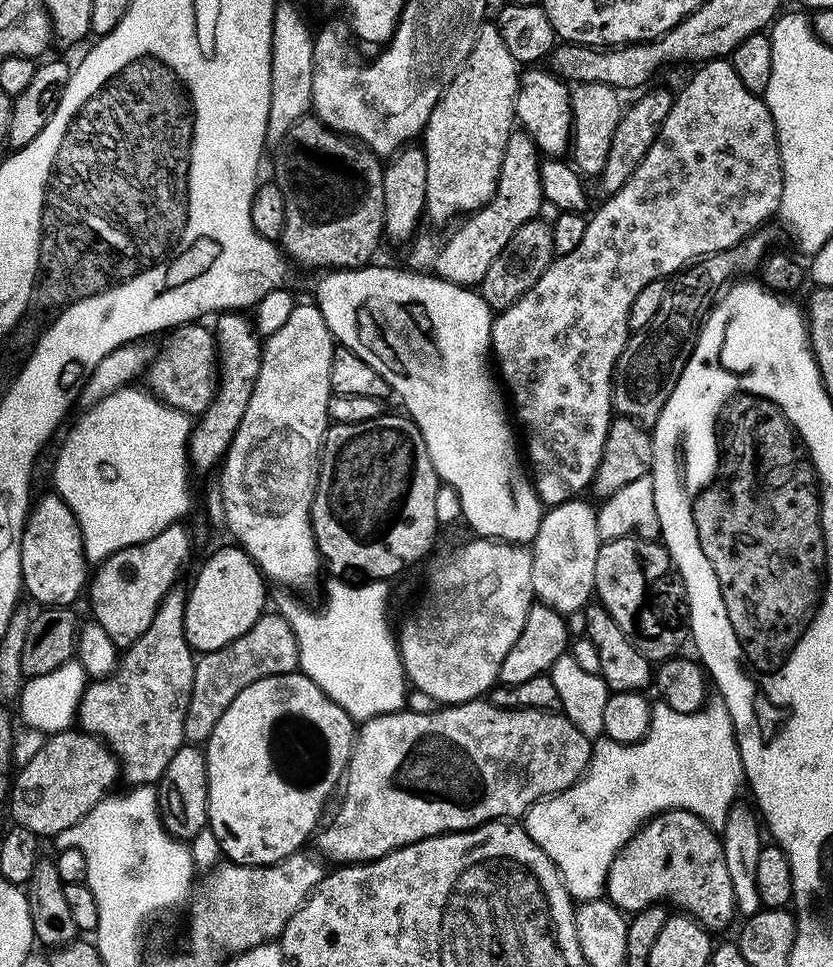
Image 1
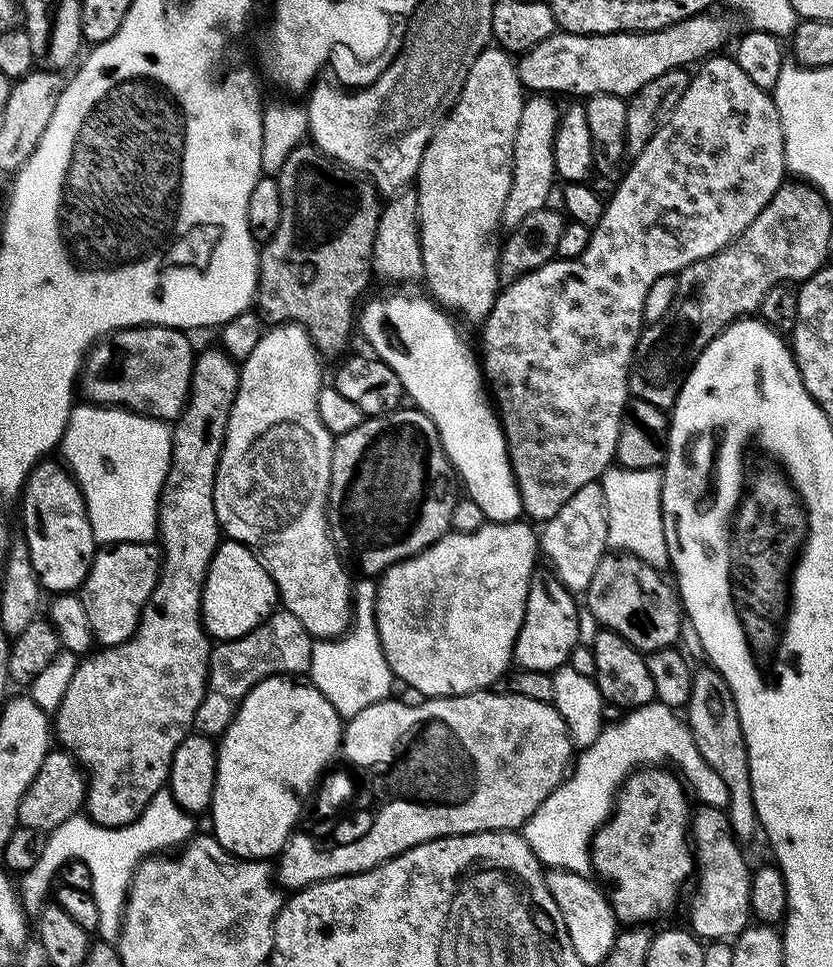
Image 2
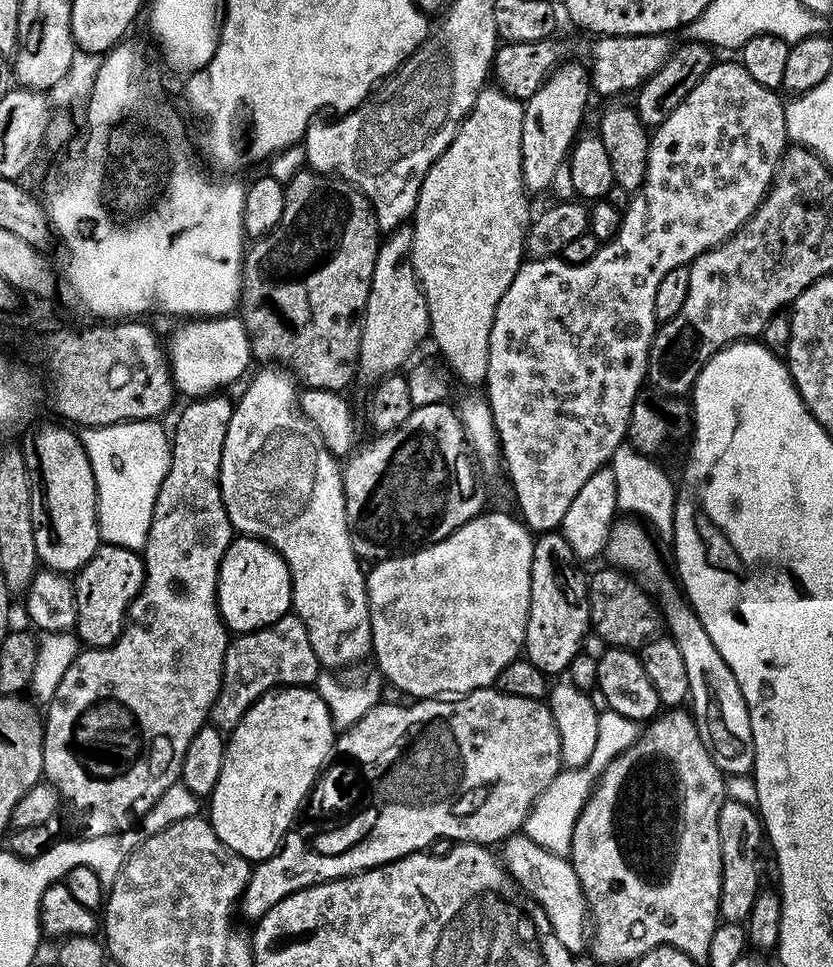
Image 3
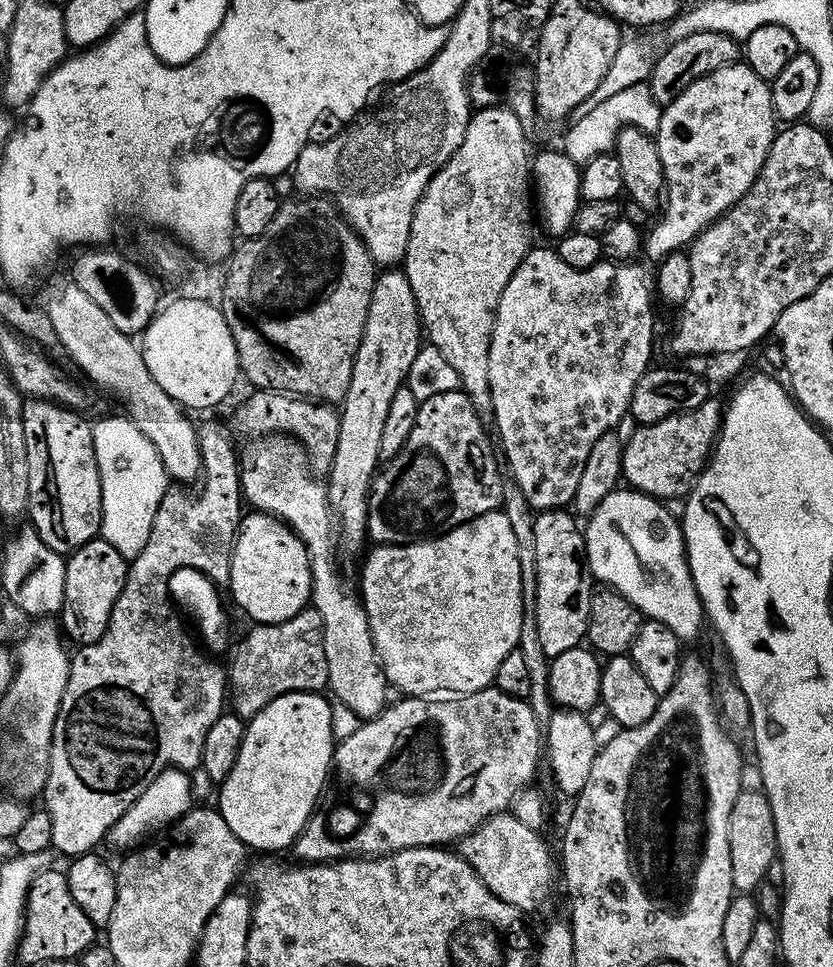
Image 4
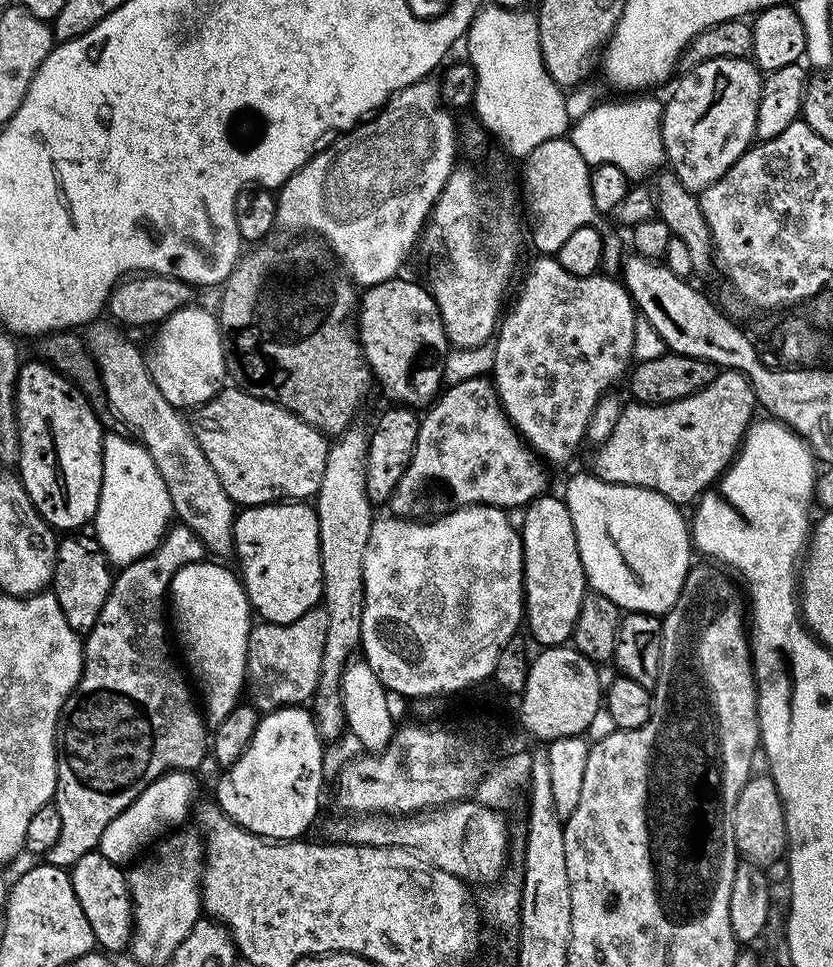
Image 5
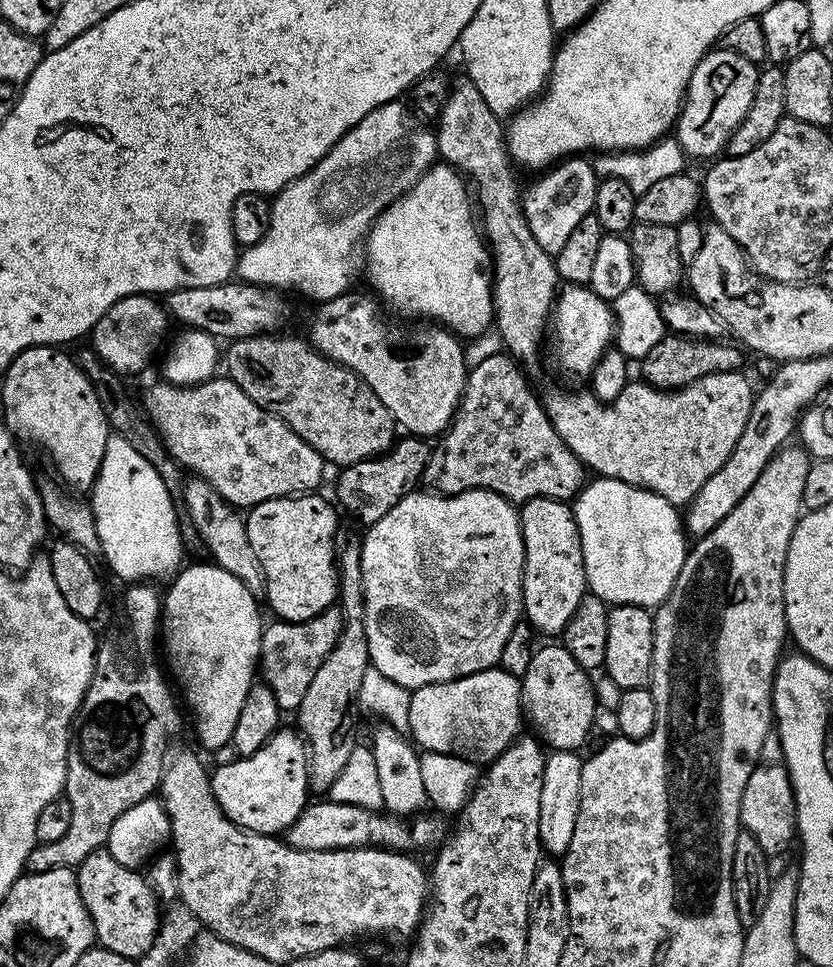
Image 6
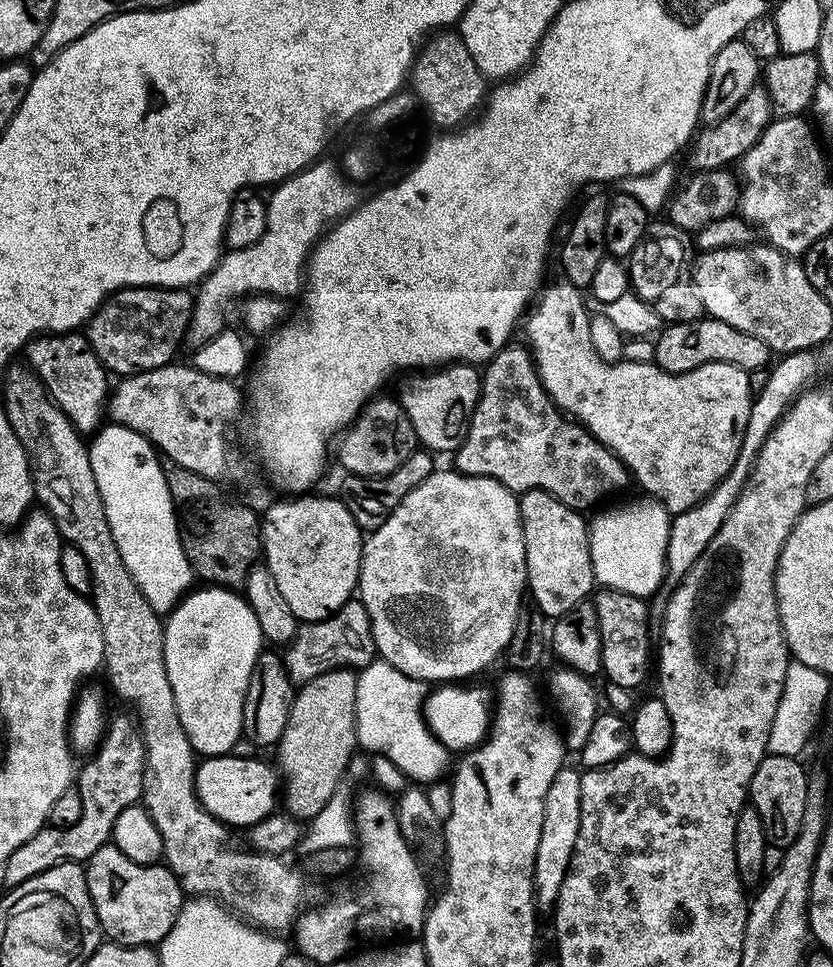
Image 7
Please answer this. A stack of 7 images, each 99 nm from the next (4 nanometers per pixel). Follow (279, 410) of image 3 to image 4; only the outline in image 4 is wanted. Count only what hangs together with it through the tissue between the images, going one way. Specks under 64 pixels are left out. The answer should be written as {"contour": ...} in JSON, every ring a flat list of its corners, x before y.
{"contour":[[277,434,253,444,256,445,245,458,243,456,239,465,241,495,255,511,283,521,306,546,311,562,310,602,323,620,323,650,326,653,329,691,361,720,371,719,384,711,390,685,376,656,363,601,353,591,350,592,336,568,338,540,327,487,323,481,316,481,319,479,309,468,308,454,300,441]]}

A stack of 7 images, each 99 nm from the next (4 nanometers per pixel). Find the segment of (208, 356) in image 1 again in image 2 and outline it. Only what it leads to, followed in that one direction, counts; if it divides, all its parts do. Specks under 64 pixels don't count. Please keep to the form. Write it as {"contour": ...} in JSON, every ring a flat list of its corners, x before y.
{"contour":[[161,324,122,328,92,345,78,377,83,399,93,404,126,408,156,420,175,422,188,405,197,353,192,352,189,333]]}

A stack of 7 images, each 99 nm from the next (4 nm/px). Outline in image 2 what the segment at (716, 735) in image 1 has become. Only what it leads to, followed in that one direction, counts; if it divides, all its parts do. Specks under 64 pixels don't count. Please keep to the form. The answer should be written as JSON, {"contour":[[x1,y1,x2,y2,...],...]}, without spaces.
{"contour":[[653,702,641,708,625,711,619,718,605,723,598,738,594,738,594,742,590,742,590,746,575,757,566,779,550,793,546,802,542,802,542,806,538,806,538,810,534,810,532,817,524,824,522,829,524,841,536,852,541,864,562,872,588,874,593,871,592,839,596,836,596,832,607,823,609,816,613,813,618,789,635,769,645,766,671,766,678,770,679,775,686,781,687,787,692,792,696,791,701,805,710,808,725,807,726,793,722,778,718,778,711,766,702,758,687,723,676,716,679,715,670,706]]}

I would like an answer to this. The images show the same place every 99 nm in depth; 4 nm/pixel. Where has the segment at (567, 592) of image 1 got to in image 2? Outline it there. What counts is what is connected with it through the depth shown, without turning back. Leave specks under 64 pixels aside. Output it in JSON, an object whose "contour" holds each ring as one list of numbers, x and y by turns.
{"contour":[[600,482,582,486,554,518,543,525,542,535,538,544,542,556,549,560,551,571,573,594,587,593,590,578,594,578,594,570,598,562,609,551,607,542,607,506,603,496,603,486]]}

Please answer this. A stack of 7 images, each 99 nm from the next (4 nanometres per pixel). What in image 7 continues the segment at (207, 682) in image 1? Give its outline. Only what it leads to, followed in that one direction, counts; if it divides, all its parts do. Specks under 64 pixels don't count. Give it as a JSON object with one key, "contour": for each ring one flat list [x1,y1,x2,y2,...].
{"contour":[[358,598,346,601,333,616,328,616,325,620,301,623,296,629,296,636,282,652,288,677,296,686,335,668,364,669,377,656,370,614,366,614,366,606]]}

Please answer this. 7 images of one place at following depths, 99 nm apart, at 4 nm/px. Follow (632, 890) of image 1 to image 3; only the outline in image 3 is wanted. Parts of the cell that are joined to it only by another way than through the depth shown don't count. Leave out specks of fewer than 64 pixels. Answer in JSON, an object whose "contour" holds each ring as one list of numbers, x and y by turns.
{"contour":[[725,799,718,814,718,838,721,842,721,898,719,915,729,924,747,921,750,906,754,906,754,898,761,892,760,876,756,873,756,851,762,844,762,821,757,809,748,808,741,801]]}

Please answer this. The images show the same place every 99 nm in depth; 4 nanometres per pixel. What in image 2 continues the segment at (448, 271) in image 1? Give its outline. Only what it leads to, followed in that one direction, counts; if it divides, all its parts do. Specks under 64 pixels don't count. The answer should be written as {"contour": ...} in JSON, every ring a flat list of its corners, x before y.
{"contour":[[532,94,522,106,522,119,518,121,518,134,514,134,512,147,512,185,510,194,504,203,503,223,515,226,531,212,537,212,549,203,548,195,552,192,552,180,557,179,554,166,554,138,556,127,560,125,561,109,551,95]]}

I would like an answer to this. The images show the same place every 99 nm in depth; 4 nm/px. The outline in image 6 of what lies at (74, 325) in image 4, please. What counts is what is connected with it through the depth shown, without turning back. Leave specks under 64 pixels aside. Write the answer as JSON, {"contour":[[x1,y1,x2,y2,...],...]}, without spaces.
{"contour":[[192,478,183,485,182,497,188,508,188,518,197,530,199,539,205,542,210,550,211,559,217,567,226,569,257,598,264,596,265,574,262,571,262,562,255,556,254,548,250,545,249,536,245,532,243,517,231,505,225,503,206,481]]}

